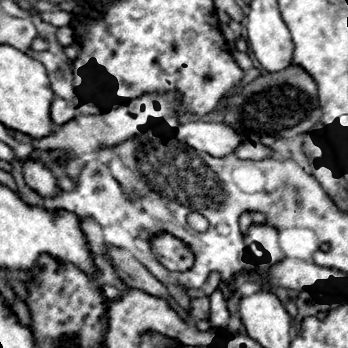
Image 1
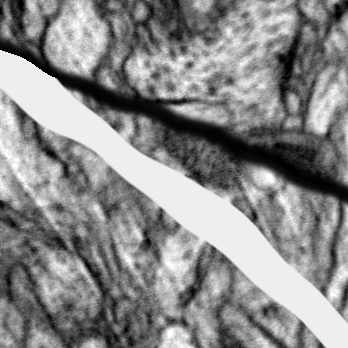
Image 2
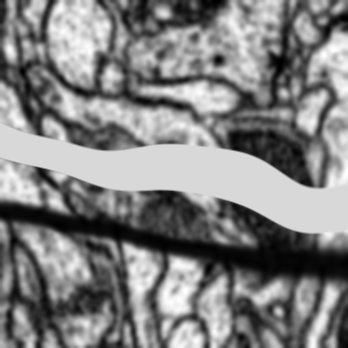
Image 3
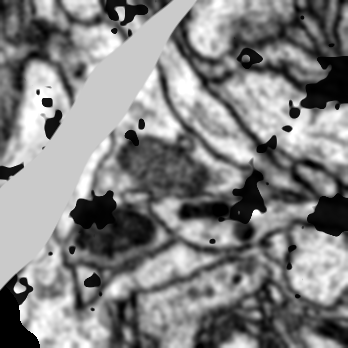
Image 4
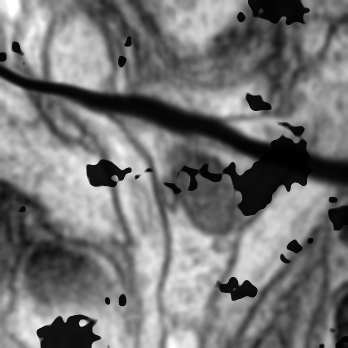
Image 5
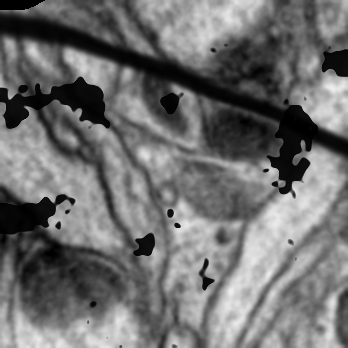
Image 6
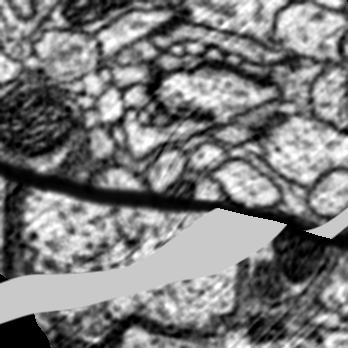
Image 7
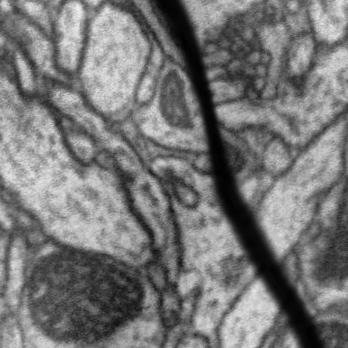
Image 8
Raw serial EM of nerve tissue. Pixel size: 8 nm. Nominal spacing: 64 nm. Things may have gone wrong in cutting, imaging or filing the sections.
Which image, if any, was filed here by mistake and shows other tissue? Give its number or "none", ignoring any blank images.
7

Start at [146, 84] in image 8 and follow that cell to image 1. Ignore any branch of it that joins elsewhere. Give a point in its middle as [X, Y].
[62, 111]

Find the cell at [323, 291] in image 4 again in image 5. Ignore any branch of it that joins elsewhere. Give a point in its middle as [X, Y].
[80, 69]

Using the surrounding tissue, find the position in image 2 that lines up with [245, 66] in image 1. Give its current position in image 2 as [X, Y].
[293, 113]

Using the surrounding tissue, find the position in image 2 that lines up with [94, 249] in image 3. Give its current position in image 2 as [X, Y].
[86, 252]

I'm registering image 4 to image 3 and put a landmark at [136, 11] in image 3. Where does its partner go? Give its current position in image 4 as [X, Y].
[275, 311]

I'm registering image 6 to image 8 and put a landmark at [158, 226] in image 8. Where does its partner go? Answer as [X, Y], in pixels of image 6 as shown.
[137, 223]

